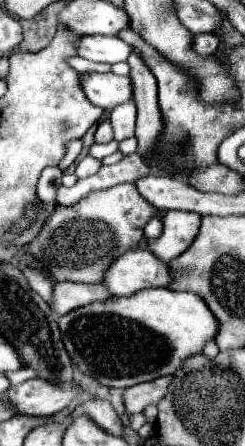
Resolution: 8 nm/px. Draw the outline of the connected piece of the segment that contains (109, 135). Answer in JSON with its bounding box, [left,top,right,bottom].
[95,120,113,142]

